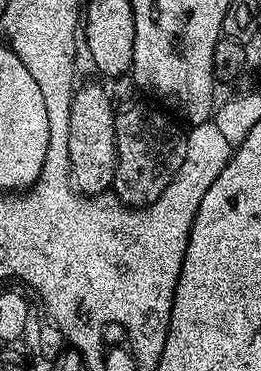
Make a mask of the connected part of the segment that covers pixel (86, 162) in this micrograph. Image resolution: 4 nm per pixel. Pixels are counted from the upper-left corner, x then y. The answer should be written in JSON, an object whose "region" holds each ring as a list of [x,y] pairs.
{"region":[[[83,84],[74,89],[69,106],[67,145],[71,186],[85,196],[99,196],[115,182],[115,108],[99,84]]]}

